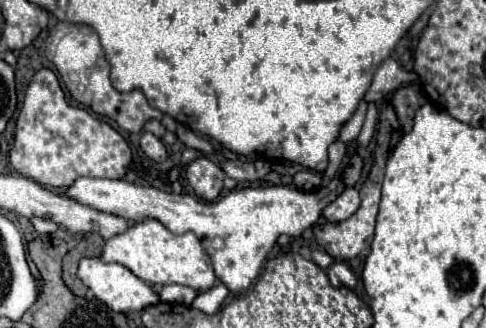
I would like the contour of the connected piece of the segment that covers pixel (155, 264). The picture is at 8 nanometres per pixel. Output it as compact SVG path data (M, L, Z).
M145 219L145 221L133 223L123 233L107 239L103 253L101 253L101 261L103 263L121 263L133 275L137 275L139 279L143 279L151 285L179 283L179 285L193 287L197 291L207 291L217 281L211 259L203 251L199 239L193 233L175 235L167 227L163 227L157 219Z

